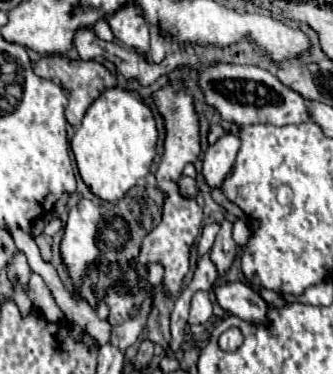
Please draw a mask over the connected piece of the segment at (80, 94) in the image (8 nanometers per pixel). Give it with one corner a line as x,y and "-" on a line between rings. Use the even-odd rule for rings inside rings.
51,54
51,56
43,56
35,66
33,70
37,72
37,76
45,78
45,80
53,80
55,84
59,84
63,88
63,92
67,94
69,98
69,106
67,106
67,122
77,128
85,116
85,110
91,106
93,100
97,100
101,96
101,92
109,90
109,88
115,88
117,86
117,78
99,62
95,60
89,60
89,62
83,62
83,60
71,60
63,54

